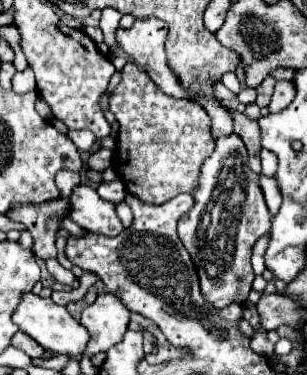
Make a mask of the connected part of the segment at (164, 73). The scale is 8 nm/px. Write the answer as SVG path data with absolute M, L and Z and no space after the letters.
M142 18L142 20L136 20L136 22L132 24L132 28L128 28L128 30L118 28L116 36L118 36L120 48L122 48L134 62L138 62L138 66L142 66L142 68L148 72L148 76L162 88L162 92L166 92L166 94L170 94L170 96L174 96L174 98L186 98L186 100L192 100L192 102L198 100L196 92L184 88L184 86L180 84L180 80L176 80L176 74L168 68L168 60L166 60L166 52L164 52L164 40L166 40L166 36L168 36L168 26L166 26L166 22L162 22L162 20L158 20L158 18Z

